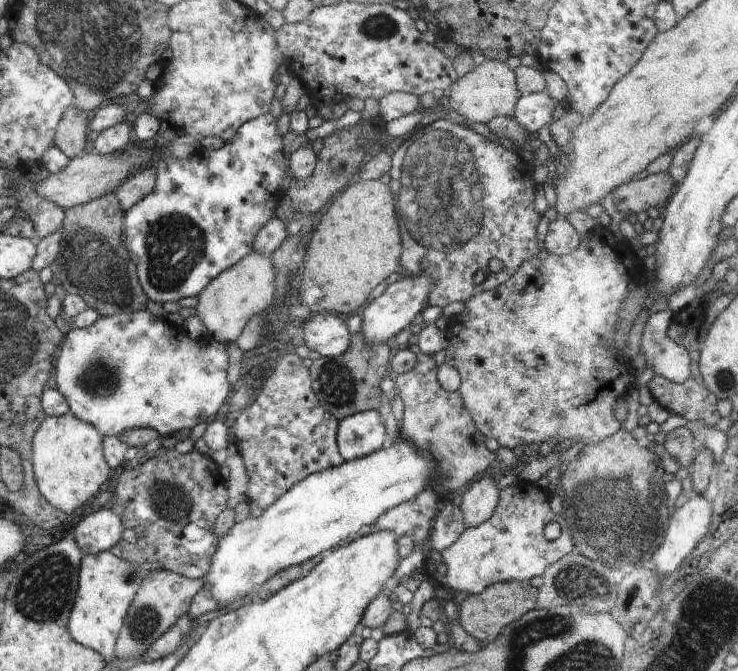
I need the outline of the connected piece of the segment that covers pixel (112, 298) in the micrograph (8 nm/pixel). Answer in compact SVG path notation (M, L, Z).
M115 192L64 211L64 222L61 227L63 240L60 242L57 260L52 264L53 274L57 274L58 282L64 290L67 293L81 296L87 308L95 310L101 317L147 309L146 302L149 298L140 284L136 261L123 244L124 215L125 212L121 208Z

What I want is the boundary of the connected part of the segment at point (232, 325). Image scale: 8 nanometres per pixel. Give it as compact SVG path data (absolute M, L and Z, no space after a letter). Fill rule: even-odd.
M252 251L234 266L221 272L196 298L196 316L207 328L213 340L229 344L236 342L246 324L265 313L275 296L275 274L272 262L266 254Z

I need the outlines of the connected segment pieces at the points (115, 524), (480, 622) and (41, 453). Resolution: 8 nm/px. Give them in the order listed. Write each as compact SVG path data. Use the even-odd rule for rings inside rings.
M104 506L97 512L88 514L77 524L72 534L82 554L93 555L109 551L122 540L124 529L121 517L108 506Z
M508 581L491 584L480 594L469 594L464 598L459 606L459 621L472 638L475 638L479 643L489 643L502 632L502 628L508 626L514 620L518 620L528 611L536 609L537 596L538 588L533 587L528 582Z
M68 411L64 416L56 417L46 417L41 423L40 426L36 429L36 432L33 434L33 471L35 476L35 481L40 489L42 496L52 505L54 508L57 508L59 511L65 512L68 515L68 518L72 517L74 514L78 513L84 504L88 504L90 499L95 498L94 496L98 495L101 492L101 486L108 480L110 476L110 468L106 464L106 459L103 455L102 450L102 438L98 434L98 431L92 424L87 422L82 422L78 420L70 411Z

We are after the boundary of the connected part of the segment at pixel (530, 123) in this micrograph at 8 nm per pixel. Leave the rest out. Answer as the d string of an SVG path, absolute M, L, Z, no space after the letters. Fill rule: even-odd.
M546 92L520 95L516 103L514 118L522 130L536 132L547 129L552 122L552 112L556 108L555 100Z

